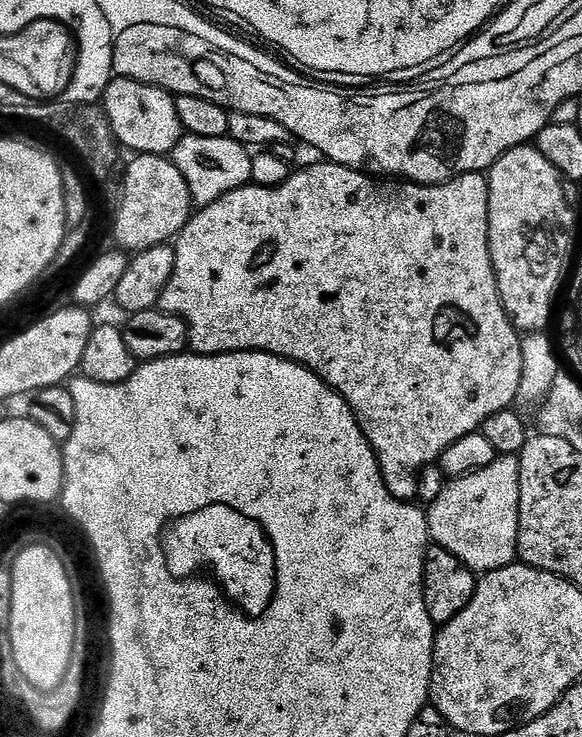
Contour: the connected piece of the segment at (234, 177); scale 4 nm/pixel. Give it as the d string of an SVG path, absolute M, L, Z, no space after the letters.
M185 134L181 136L174 153L174 162L186 178L192 199L197 205L216 204L227 192L245 187L252 180L253 153L238 141L222 138L202 138Z

